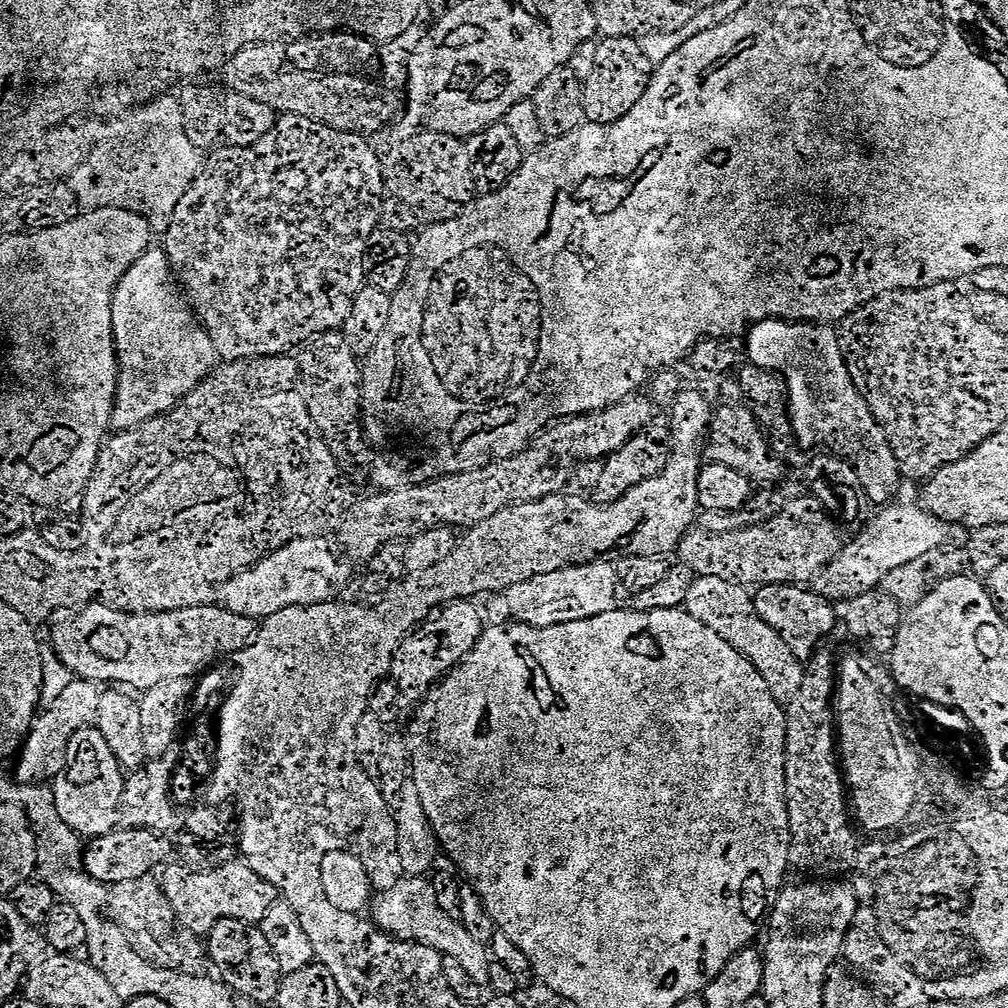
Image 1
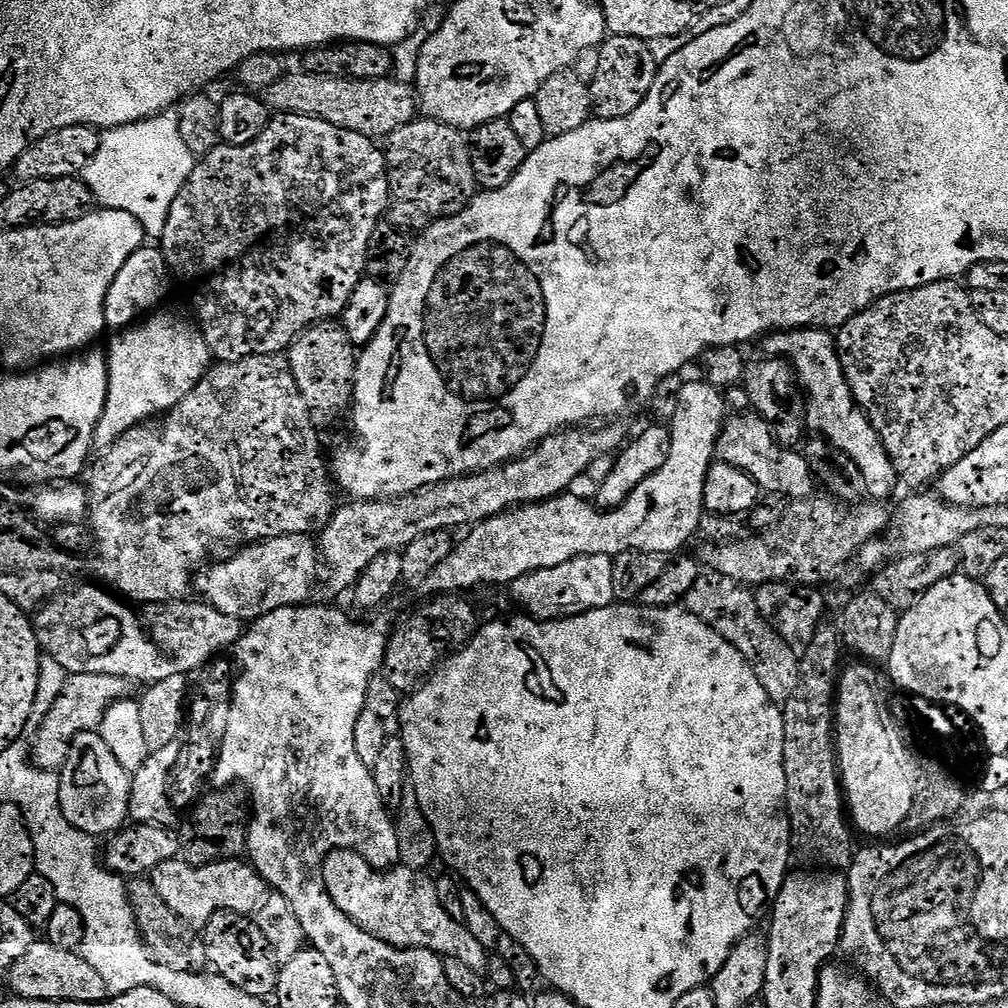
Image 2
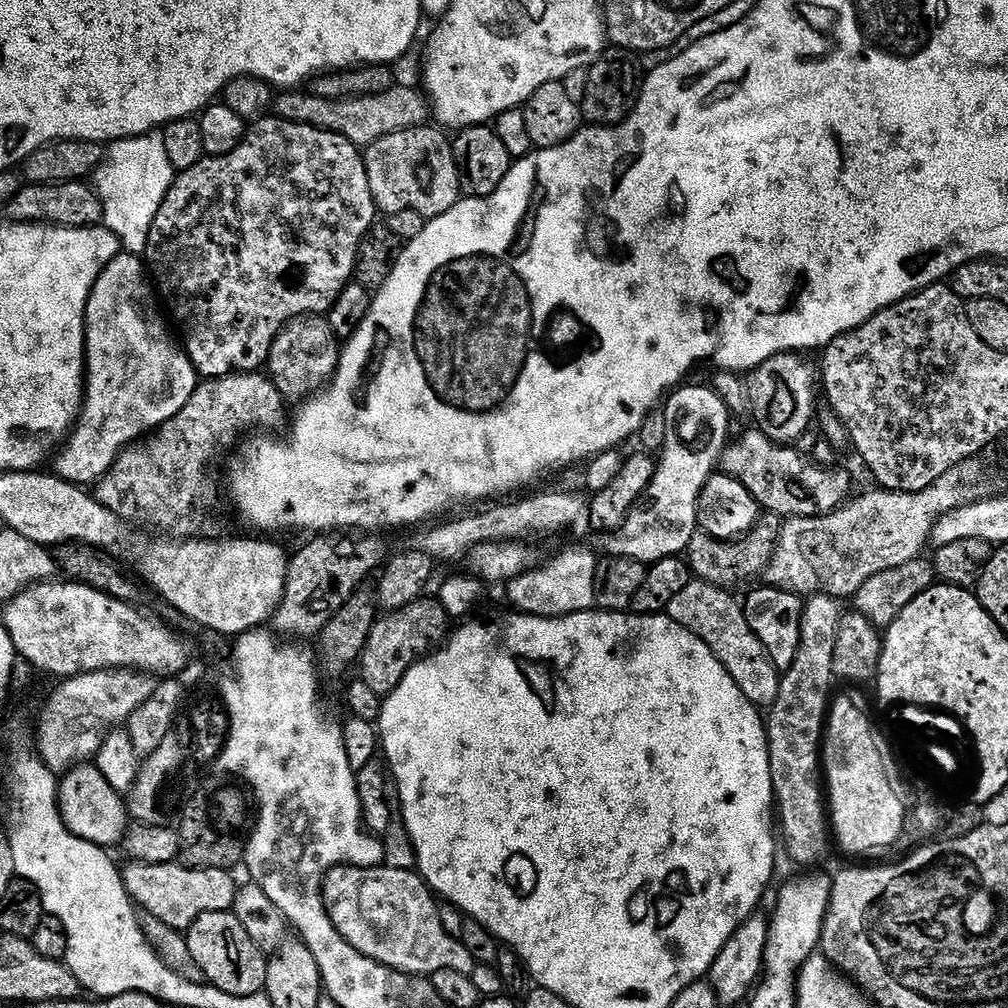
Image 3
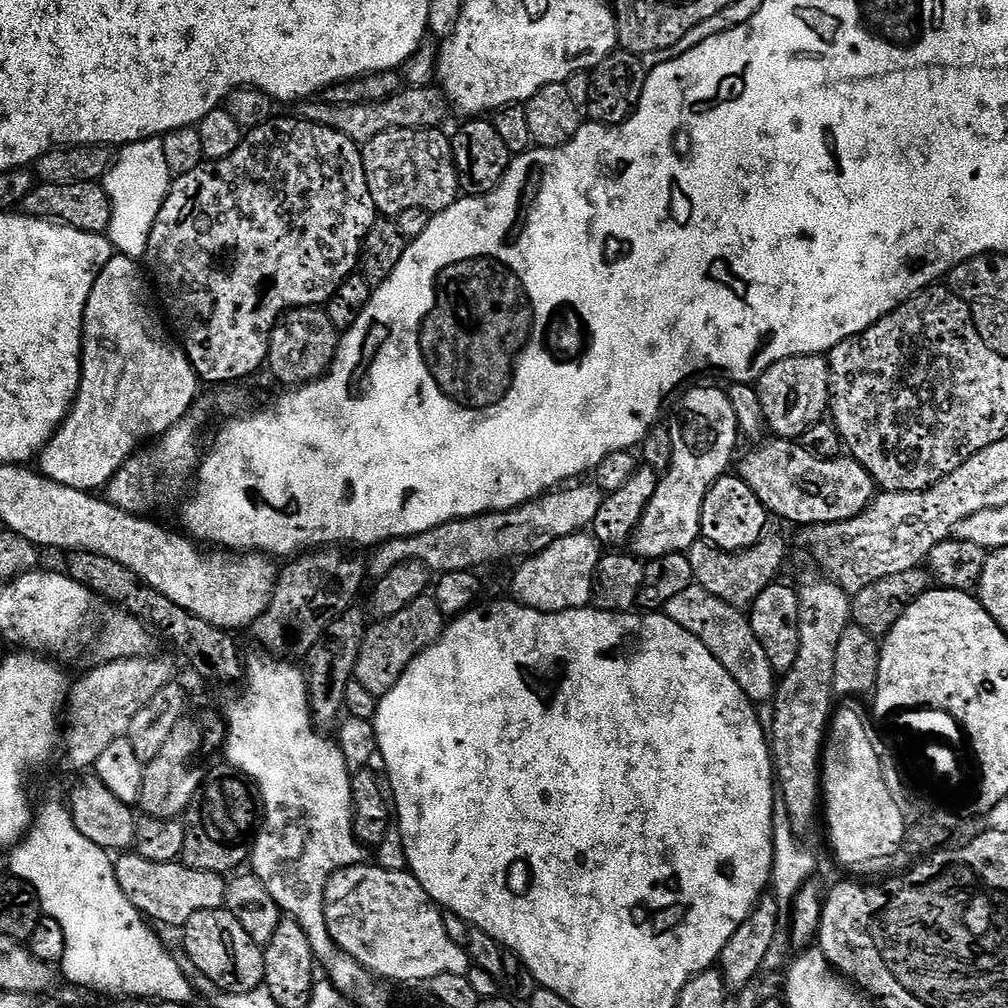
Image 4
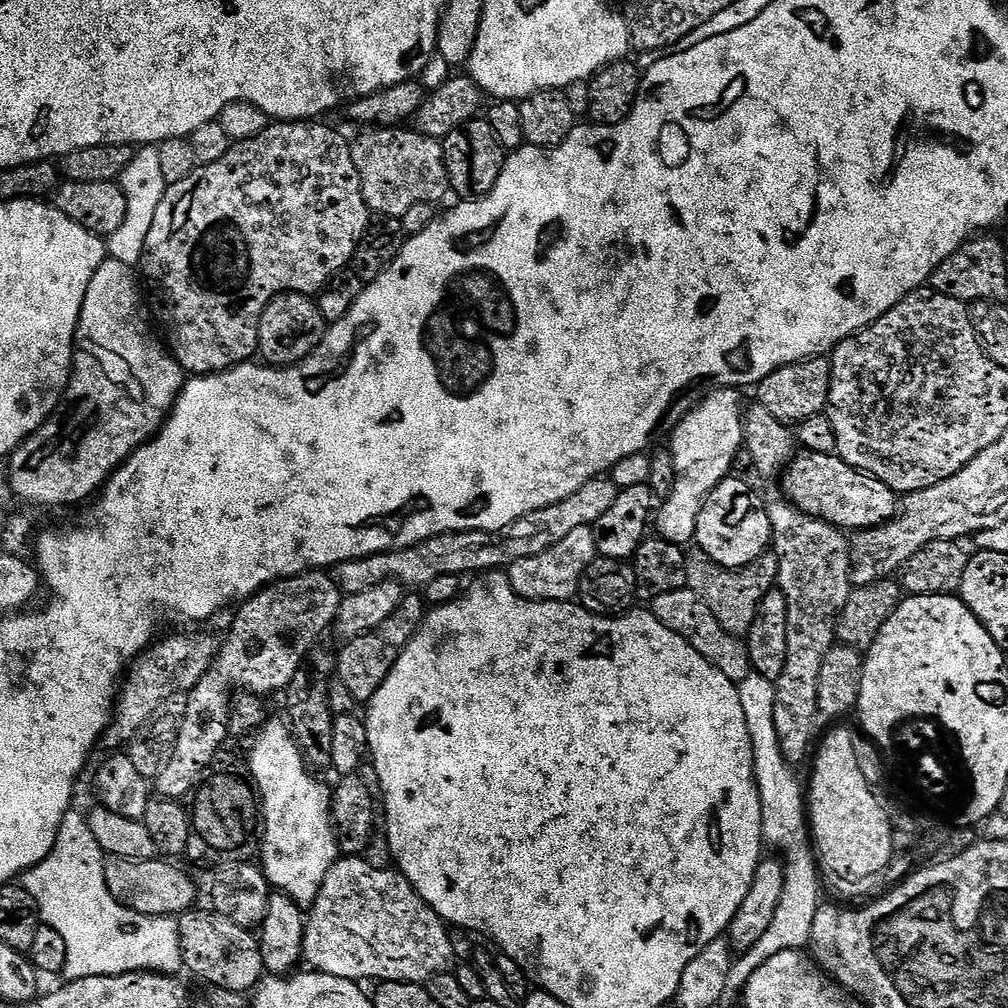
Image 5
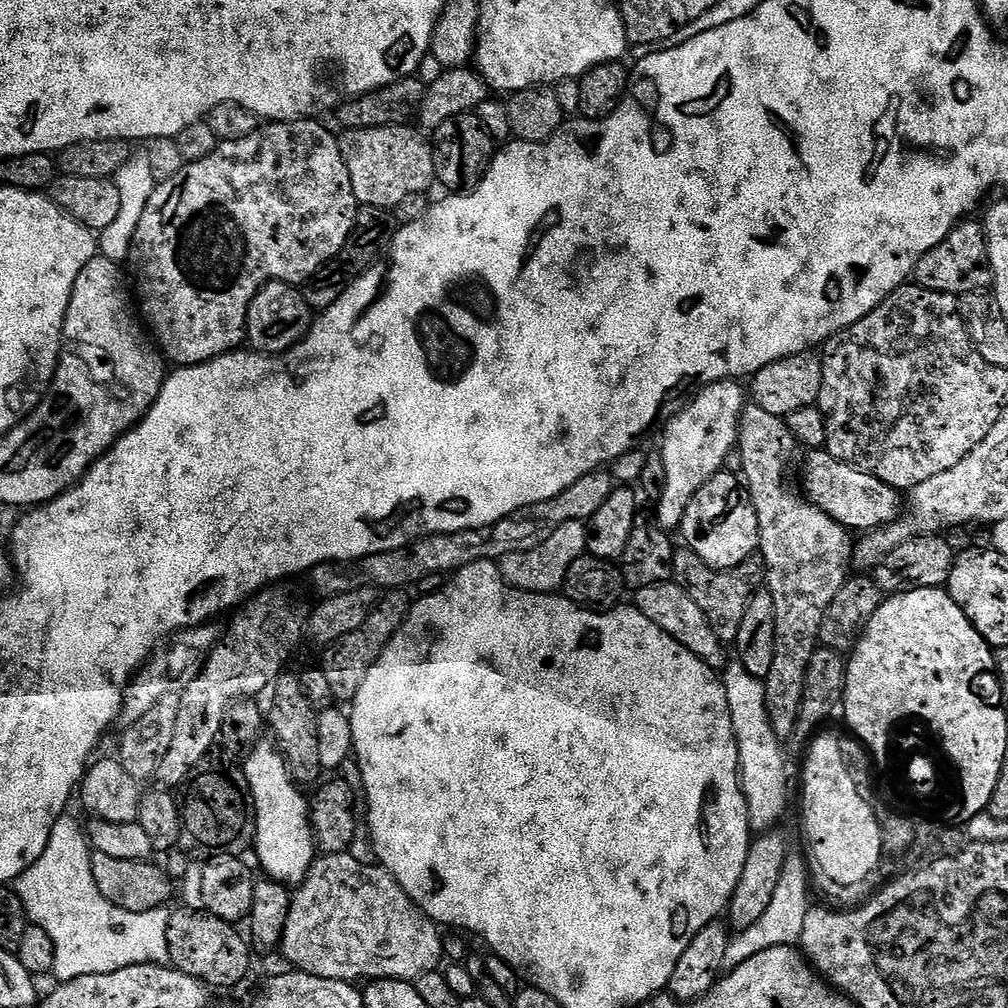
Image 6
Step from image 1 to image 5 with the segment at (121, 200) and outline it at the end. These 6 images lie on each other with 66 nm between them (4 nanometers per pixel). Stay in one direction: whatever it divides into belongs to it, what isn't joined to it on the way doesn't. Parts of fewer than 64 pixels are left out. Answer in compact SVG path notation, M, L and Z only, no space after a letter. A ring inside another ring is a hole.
M144 146L137 152L140 153L129 159L124 167L124 174L118 181L118 188L122 193L122 219L119 221L116 233L106 240L106 252L111 259L133 266L139 265L142 258L146 246L146 234L150 234L154 214L158 214L158 206L162 202L166 187L158 147Z

